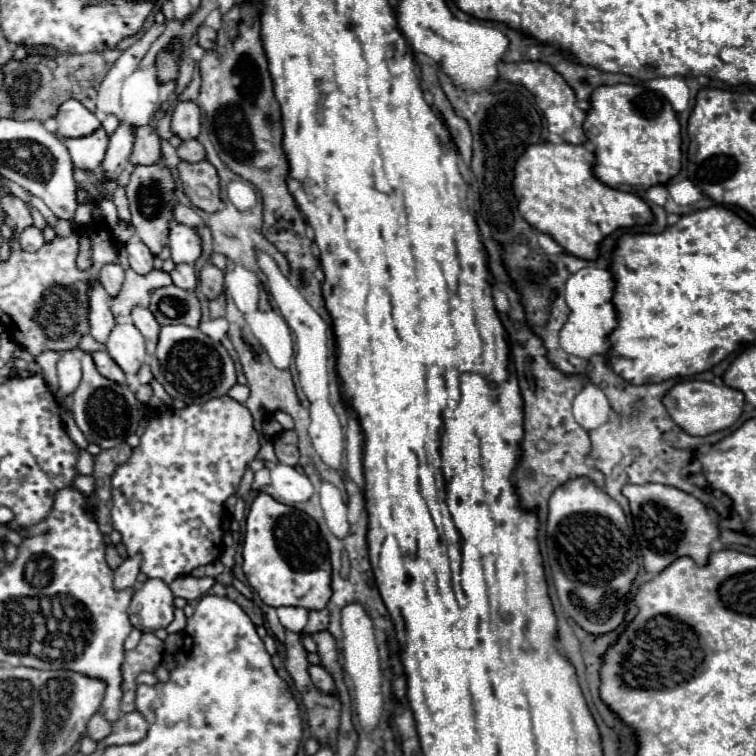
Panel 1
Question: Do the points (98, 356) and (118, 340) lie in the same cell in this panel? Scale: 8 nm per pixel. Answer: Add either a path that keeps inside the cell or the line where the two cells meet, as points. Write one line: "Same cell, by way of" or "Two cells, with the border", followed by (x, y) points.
Two cells, with the border (105, 350), (113, 358), (113, 361), (115, 361), (115, 363), (117, 363), (117, 365), (121, 367), (121, 369), (126, 373), (126, 376), (128, 378)

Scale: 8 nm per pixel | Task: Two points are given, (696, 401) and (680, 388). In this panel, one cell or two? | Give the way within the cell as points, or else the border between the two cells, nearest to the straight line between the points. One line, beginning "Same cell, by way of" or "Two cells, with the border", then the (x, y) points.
Same cell, by way of (688, 397)

